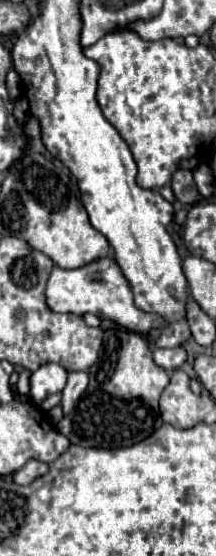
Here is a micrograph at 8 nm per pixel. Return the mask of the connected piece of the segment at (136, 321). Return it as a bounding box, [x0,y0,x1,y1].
[46,258,162,334]

